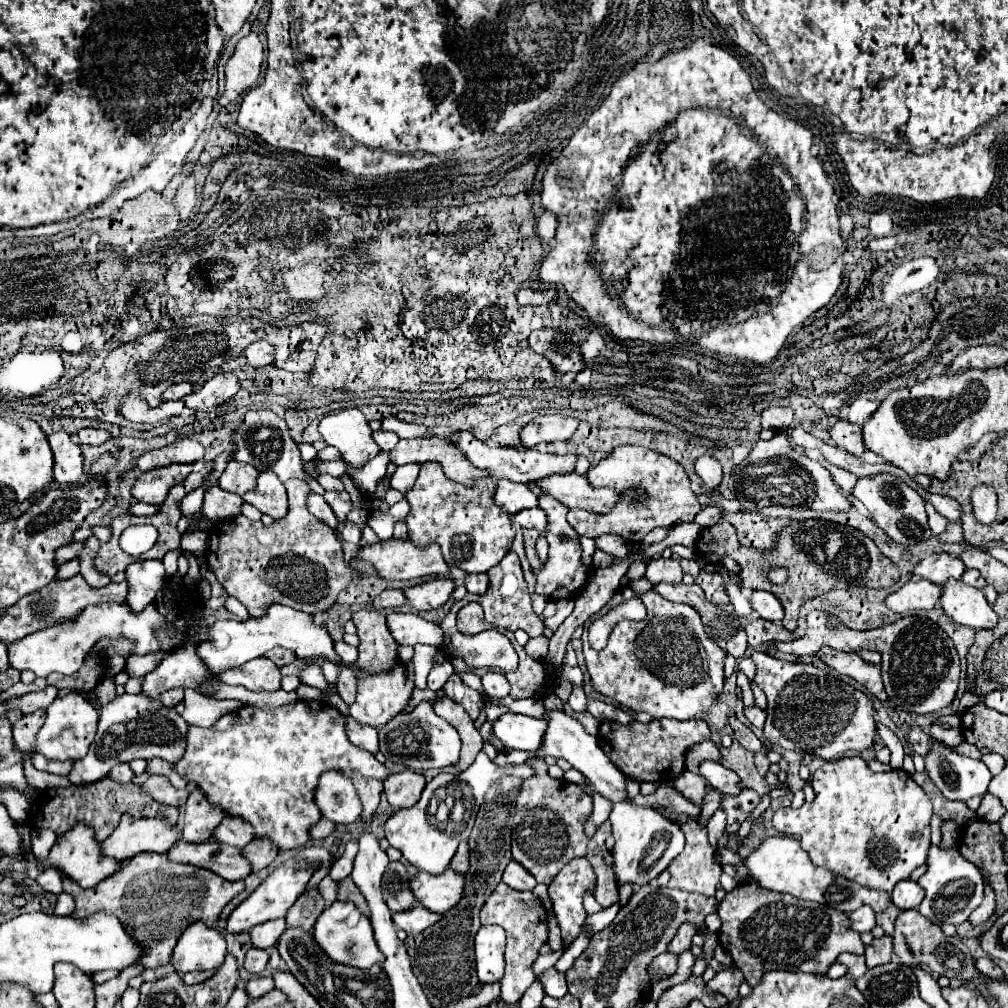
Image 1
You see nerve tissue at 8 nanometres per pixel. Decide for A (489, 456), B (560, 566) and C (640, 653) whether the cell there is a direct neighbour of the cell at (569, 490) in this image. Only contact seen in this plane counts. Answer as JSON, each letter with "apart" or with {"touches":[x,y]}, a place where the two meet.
{"A":{"touches":[554,473]},"B":{"touches":[557,500]},"C":"apart"}

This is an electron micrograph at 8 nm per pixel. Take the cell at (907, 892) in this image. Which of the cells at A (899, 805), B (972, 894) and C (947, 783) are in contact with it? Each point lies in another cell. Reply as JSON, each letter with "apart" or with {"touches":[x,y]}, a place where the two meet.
{"A":{"touches":[898,882]},"B":{"touches":[924,893]},"C":"apart"}

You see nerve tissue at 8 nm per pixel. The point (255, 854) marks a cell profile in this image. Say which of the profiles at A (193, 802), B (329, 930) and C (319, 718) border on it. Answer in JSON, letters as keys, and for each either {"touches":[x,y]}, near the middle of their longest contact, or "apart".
{"A":"apart","B":"apart","C":{"touches":[269,840]}}

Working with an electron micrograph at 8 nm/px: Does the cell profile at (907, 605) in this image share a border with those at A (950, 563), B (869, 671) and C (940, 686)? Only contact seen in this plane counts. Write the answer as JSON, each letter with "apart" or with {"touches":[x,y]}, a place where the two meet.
{"A":{"touches":[927,580]},"B":"apart","C":{"touches":[910,613]}}

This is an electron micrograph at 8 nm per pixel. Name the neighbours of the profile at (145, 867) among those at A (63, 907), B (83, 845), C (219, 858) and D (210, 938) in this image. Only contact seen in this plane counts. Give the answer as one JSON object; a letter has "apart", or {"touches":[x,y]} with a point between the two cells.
{"A":{"touches":[72,899]},"B":{"touches":[93,885]},"C":{"touches":[203,868]},"D":{"touches":[185,930]}}

